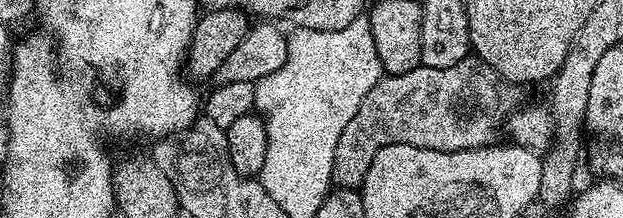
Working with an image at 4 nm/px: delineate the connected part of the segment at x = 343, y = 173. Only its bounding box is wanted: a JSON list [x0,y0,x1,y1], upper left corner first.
[332,57,521,189]

